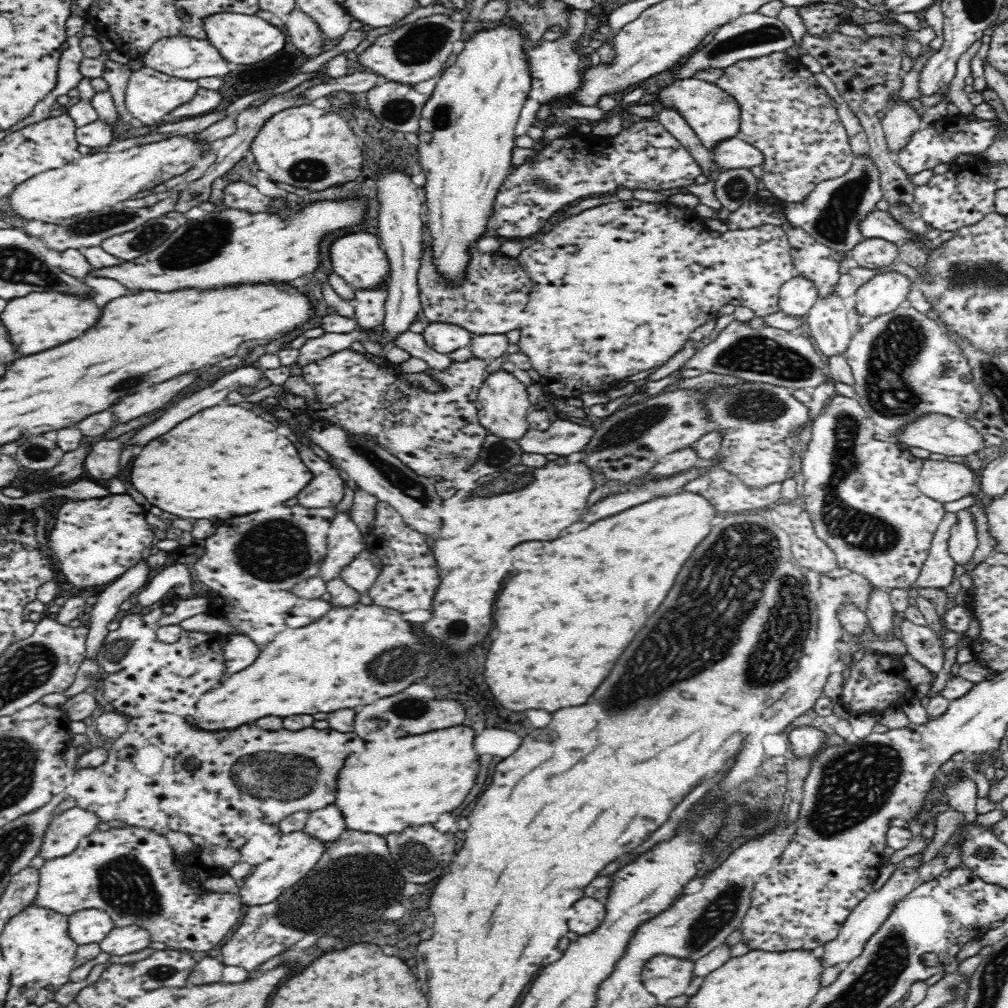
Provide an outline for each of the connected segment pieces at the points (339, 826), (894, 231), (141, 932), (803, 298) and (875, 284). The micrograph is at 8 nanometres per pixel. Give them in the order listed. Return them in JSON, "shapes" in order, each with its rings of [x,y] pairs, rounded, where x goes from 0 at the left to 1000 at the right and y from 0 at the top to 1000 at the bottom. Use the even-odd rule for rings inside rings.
{"shapes":[[[[329,797],[309,806],[301,823],[323,837],[337,831],[343,817],[339,806],[335,806],[335,801]]],[[[867,208],[852,222],[856,237],[875,236],[893,243],[897,238],[903,238],[905,231],[884,214],[882,209]]],[[[137,918],[113,920],[101,935],[99,941],[110,948],[121,948],[137,944],[149,938],[150,933],[147,923]]],[[[788,274],[778,280],[773,288],[772,303],[774,309],[788,314],[798,314],[808,304],[812,296],[812,285],[806,278],[796,274]]],[[[893,270],[869,272],[849,288],[848,312],[854,317],[863,317],[889,308],[899,302],[904,279]]]]}

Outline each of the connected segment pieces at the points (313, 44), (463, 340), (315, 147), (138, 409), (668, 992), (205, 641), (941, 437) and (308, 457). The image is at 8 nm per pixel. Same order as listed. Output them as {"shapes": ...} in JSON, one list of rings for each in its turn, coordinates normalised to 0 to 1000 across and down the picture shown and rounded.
{"shapes":[[[[294,8],[288,12],[283,18],[284,32],[288,36],[288,40],[292,46],[296,46],[296,50],[304,55],[304,58],[313,58],[314,55],[322,52],[319,47],[321,46],[321,38],[319,38],[319,31],[315,27],[315,23],[303,12]]],[[[427,319],[418,330],[423,341],[438,350],[466,342],[468,335],[461,325],[441,319]]],[[[306,103],[272,113],[250,140],[249,151],[254,156],[253,168],[294,187],[323,188],[331,183],[351,179],[359,171],[359,151],[345,121],[331,111],[321,111]]],[[[187,369],[183,373],[177,373],[175,377],[167,377],[151,383],[149,387],[143,386],[131,393],[123,394],[109,407],[114,412],[116,420],[128,419],[137,413],[143,413],[147,409],[161,405],[165,399],[169,399],[169,395],[173,395],[179,387],[188,383],[194,375],[196,375],[196,369]]],[[[651,947],[638,958],[636,971],[641,982],[652,990],[654,997],[660,997],[665,990],[677,988],[688,970],[688,953],[667,947]]],[[[182,625],[179,634],[173,639],[164,639],[156,636],[154,642],[143,645],[143,647],[127,647],[127,659],[117,667],[107,668],[107,673],[103,675],[101,688],[103,694],[113,700],[115,707],[127,708],[130,712],[141,710],[145,705],[155,705],[177,709],[187,717],[192,720],[187,710],[192,710],[194,696],[198,694],[204,687],[210,686],[213,682],[222,678],[227,670],[224,670],[224,658],[222,652],[222,641],[226,630],[217,629],[216,627],[185,627]]],[[[921,411],[921,413],[915,413],[913,417],[907,417],[906,420],[895,424],[888,433],[892,442],[909,442],[909,444],[917,444],[924,449],[955,452],[961,455],[966,448],[979,442],[974,436],[974,431],[962,423],[959,418],[930,411]]],[[[296,444],[298,454],[310,468],[306,484],[294,494],[304,504],[332,504],[341,494],[341,476],[327,458],[313,452],[308,444]]]]}

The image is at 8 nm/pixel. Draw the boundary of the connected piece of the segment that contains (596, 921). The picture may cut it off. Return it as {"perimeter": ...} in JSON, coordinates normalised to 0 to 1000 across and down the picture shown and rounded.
{"perimeter":[[[577,891],[567,901],[571,903],[571,909],[563,915],[565,923],[573,929],[583,927],[591,923],[599,913],[601,907],[600,893],[589,893],[589,891]]]}

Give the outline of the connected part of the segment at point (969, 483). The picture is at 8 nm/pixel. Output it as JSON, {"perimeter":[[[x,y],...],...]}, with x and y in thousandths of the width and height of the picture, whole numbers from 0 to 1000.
{"perimeter":[[[917,455],[910,476],[915,490],[931,498],[946,498],[960,492],[970,472],[959,460]]]}

